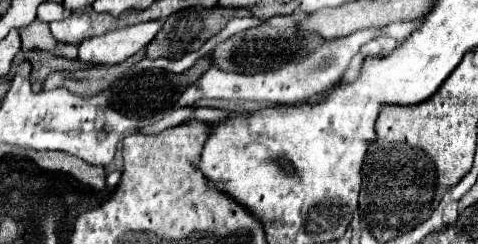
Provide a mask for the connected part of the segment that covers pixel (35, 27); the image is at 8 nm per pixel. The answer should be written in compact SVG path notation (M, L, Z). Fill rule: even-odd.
M35 19L31 25L27 25L25 29L19 29L21 33L21 49L23 51L47 51L47 53L55 53L67 59L77 59L77 45L69 45L69 43L61 43L57 39L53 39L49 25L41 23L39 19Z

